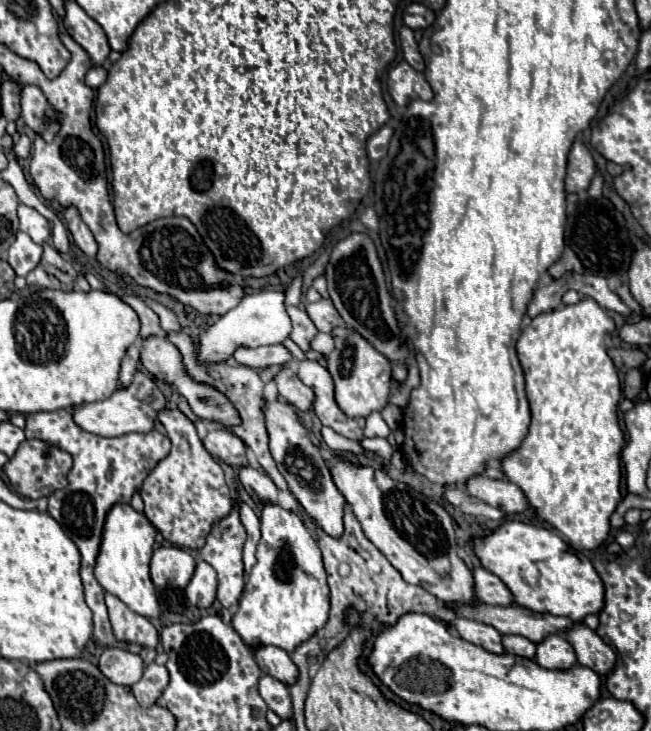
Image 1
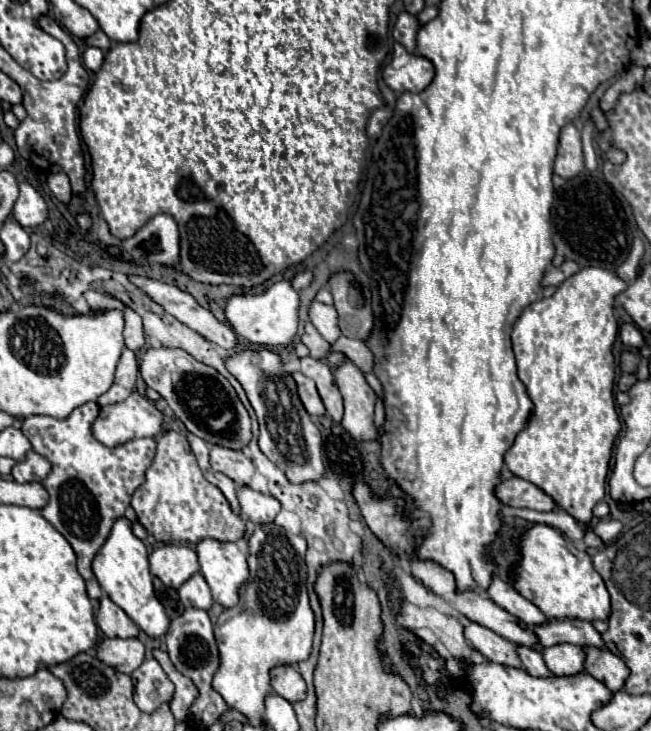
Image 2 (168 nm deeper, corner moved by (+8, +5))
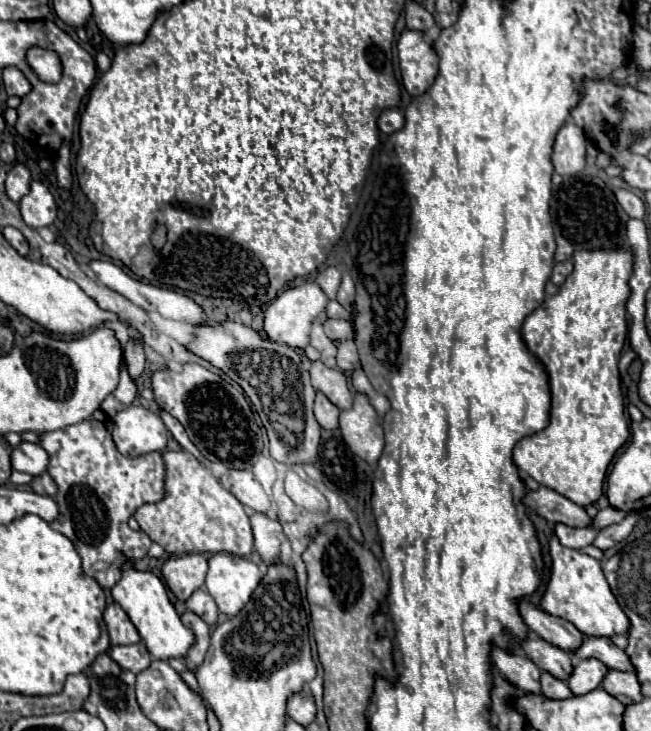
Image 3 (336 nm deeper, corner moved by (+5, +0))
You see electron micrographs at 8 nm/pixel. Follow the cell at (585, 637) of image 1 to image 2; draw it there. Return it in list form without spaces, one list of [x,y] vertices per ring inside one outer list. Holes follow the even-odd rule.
[[[584,646],[582,650],[586,654],[584,670],[594,678],[598,678],[602,684],[606,684],[612,692],[618,692],[630,672],[628,666],[622,662],[622,658],[594,646]]]

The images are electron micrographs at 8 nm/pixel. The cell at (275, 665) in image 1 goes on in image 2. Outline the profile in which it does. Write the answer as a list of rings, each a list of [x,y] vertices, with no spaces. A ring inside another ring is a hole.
[[[290,664],[274,666],[270,670],[270,684],[272,684],[272,690],[282,698],[286,698],[288,702],[298,702],[306,696],[306,684],[302,676]]]

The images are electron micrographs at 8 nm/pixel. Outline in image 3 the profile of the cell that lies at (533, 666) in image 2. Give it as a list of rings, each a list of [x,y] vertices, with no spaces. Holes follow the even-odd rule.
[[[549,673],[541,675],[541,687],[543,687],[543,697],[547,697],[547,699],[569,699],[569,697],[573,697],[567,683],[553,679]]]

